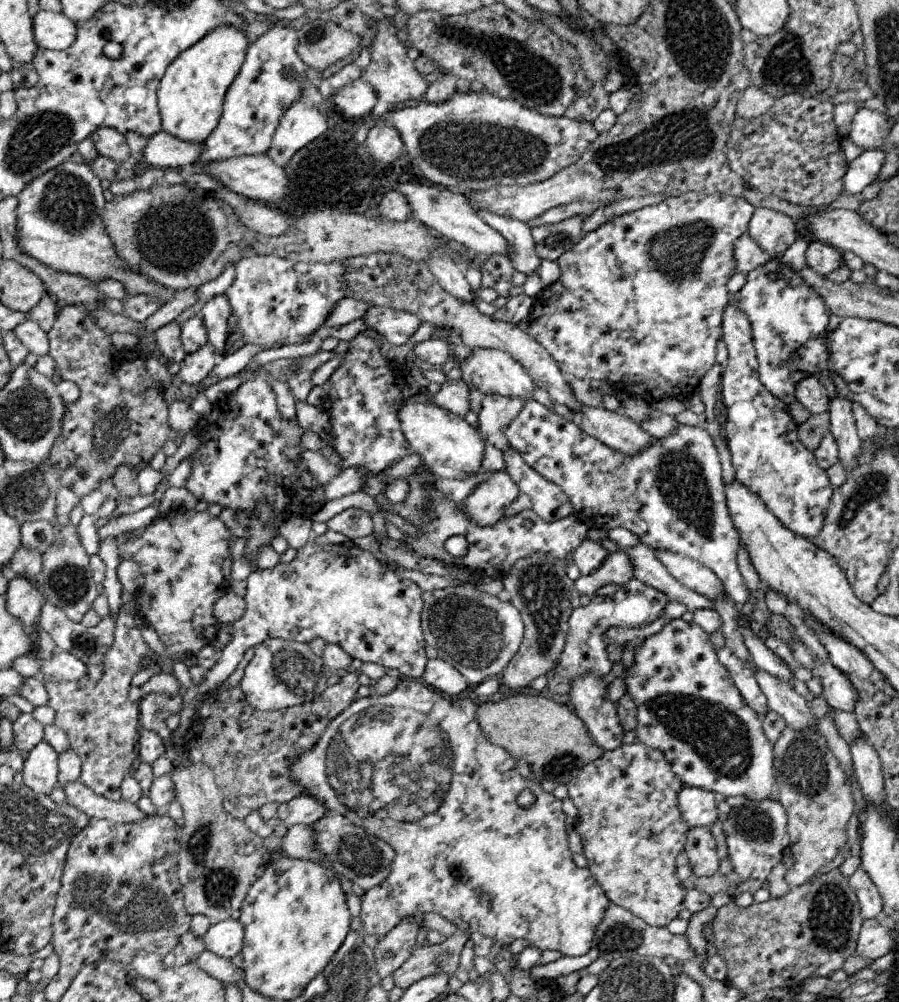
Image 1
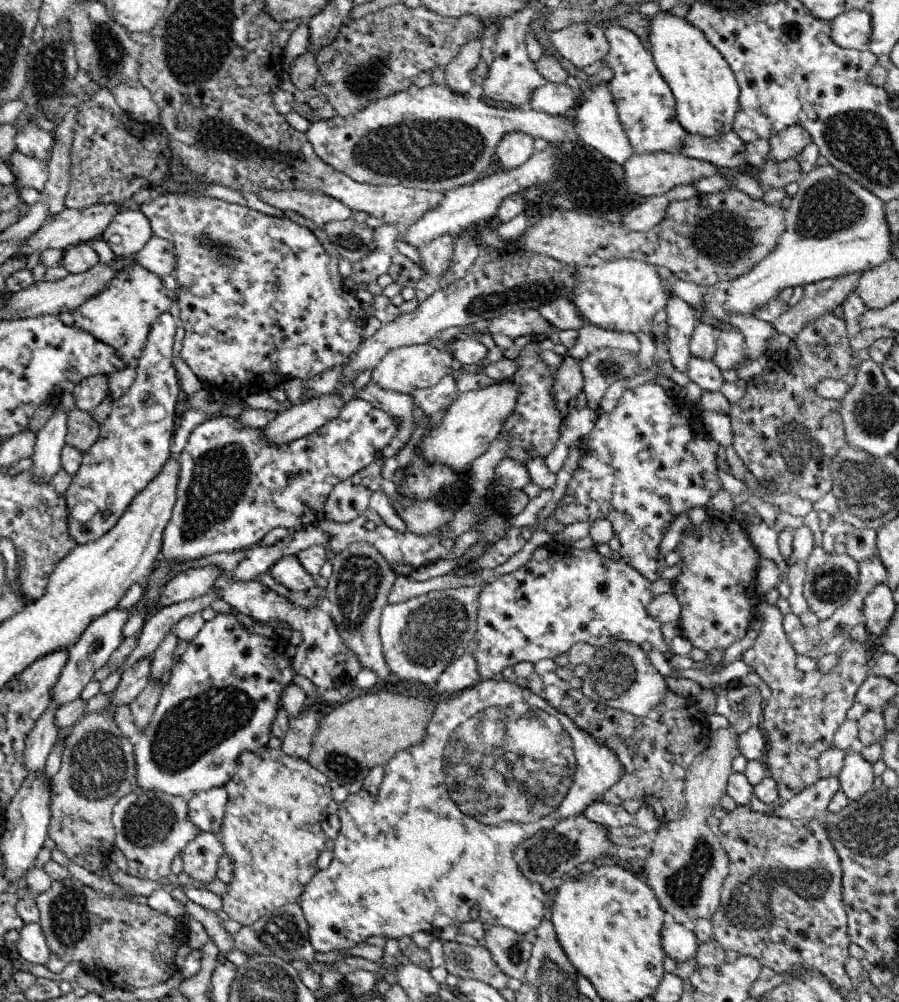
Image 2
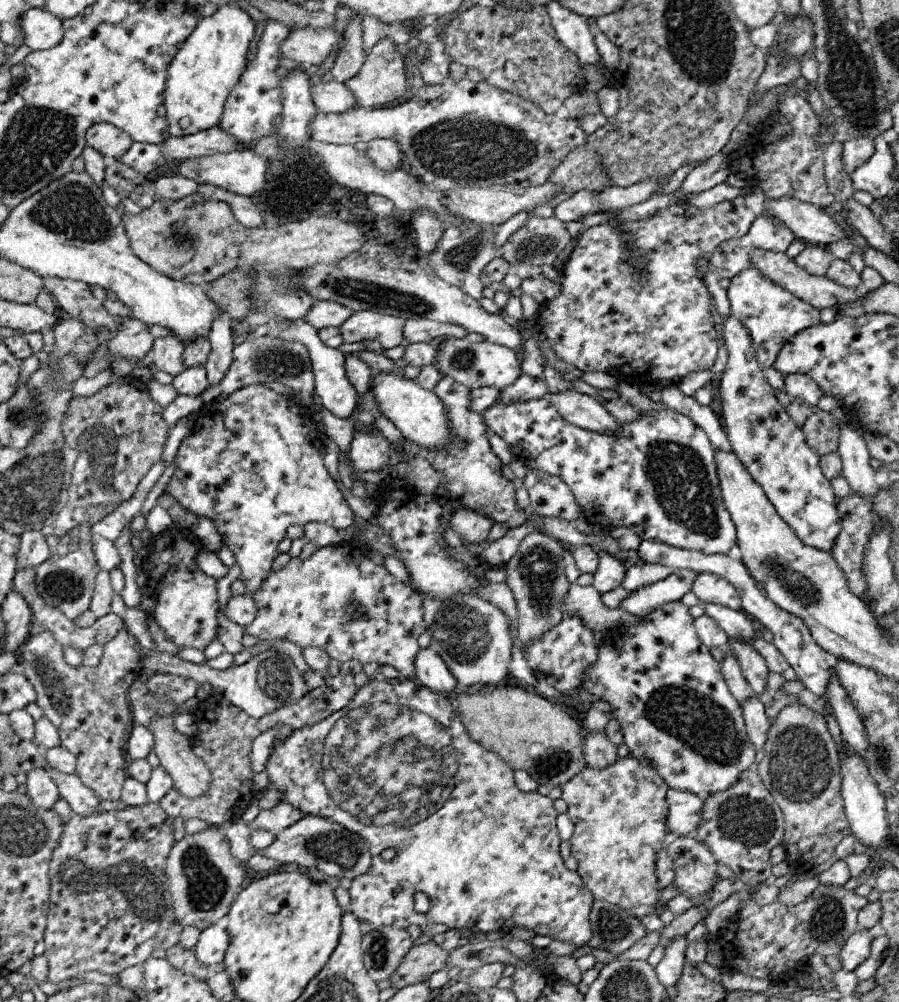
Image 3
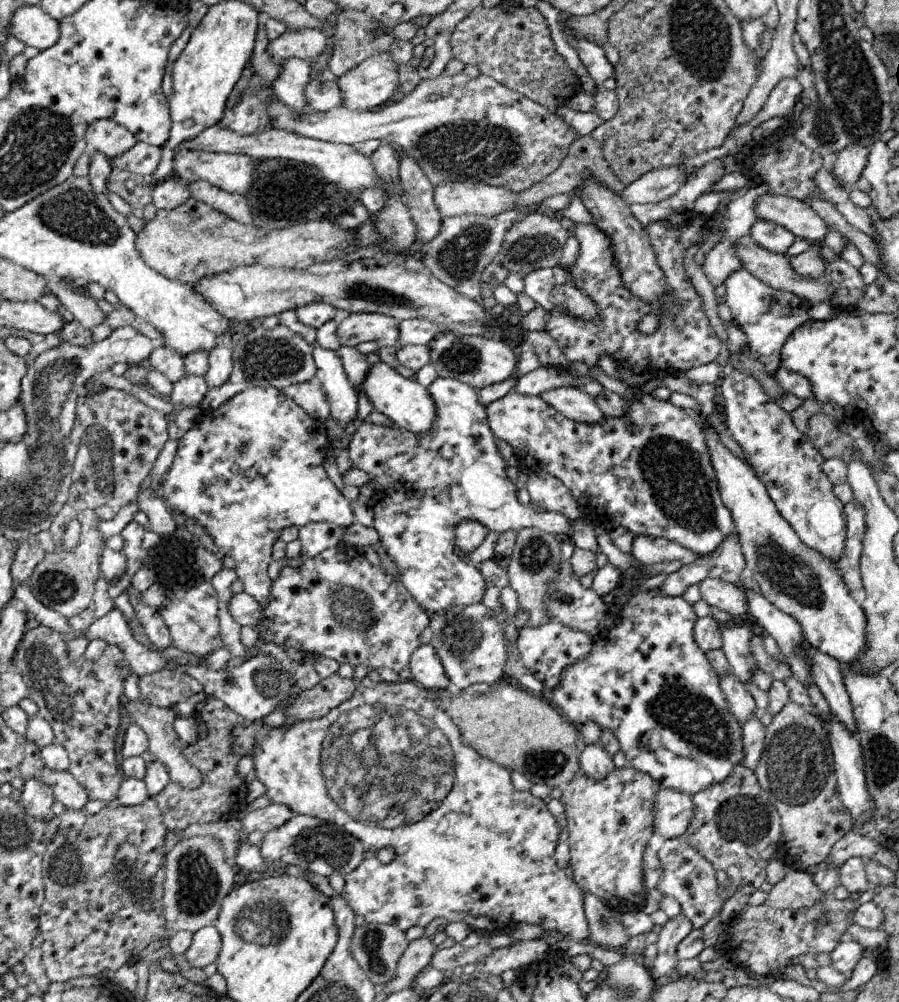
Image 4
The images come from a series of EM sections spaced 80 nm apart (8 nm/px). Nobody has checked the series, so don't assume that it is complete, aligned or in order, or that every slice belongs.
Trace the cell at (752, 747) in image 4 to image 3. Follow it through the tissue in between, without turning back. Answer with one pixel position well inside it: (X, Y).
(755, 714)

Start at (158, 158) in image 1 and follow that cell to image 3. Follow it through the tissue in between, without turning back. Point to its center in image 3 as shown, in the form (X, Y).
(208, 143)

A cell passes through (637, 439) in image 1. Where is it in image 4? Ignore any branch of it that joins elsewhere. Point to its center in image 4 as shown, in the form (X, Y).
(574, 404)

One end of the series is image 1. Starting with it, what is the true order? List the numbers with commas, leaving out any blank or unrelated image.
1, 2, 3, 4

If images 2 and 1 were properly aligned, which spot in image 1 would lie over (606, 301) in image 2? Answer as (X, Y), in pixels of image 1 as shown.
(292, 301)

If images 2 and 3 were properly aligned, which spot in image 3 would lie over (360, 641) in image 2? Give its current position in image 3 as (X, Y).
(538, 641)

